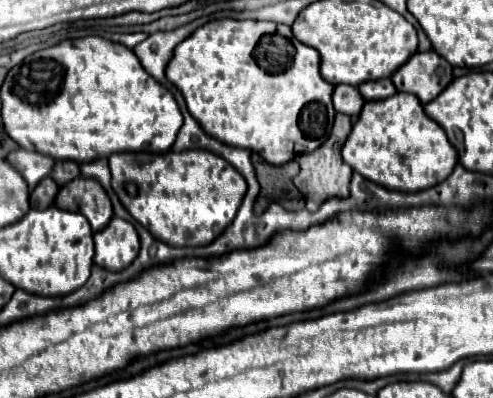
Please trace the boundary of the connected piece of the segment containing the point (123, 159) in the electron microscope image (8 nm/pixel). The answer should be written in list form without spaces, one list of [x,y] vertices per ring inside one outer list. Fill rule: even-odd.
[[[185,150],[185,152],[165,152],[165,154],[149,154],[149,152],[121,152],[109,156],[111,168],[111,186],[119,200],[123,202],[125,210],[143,224],[157,240],[171,244],[171,246],[205,246],[211,244],[223,230],[233,222],[241,198],[245,196],[247,184],[243,176],[221,156],[215,156],[209,150]],[[133,182],[139,188],[139,194],[131,198],[125,192],[125,184]]]

